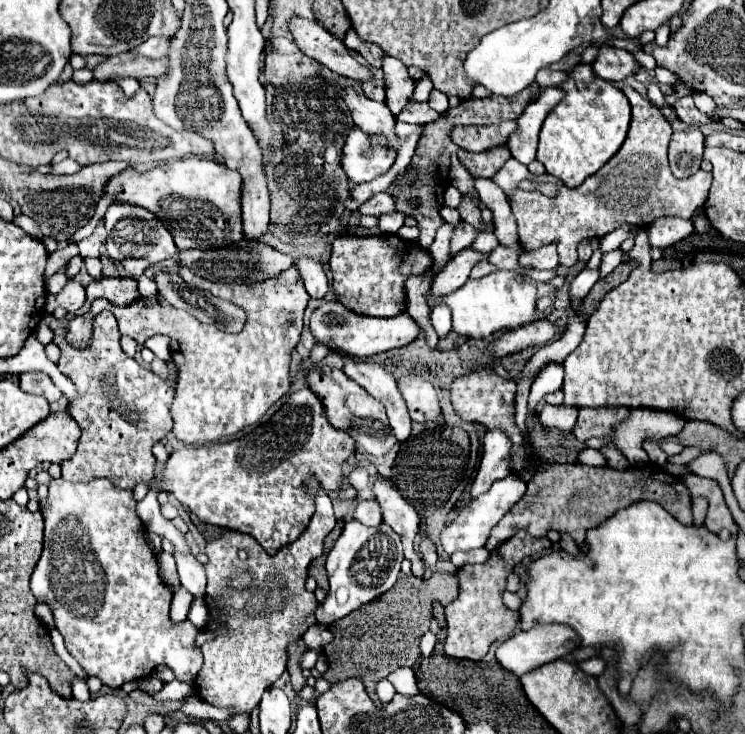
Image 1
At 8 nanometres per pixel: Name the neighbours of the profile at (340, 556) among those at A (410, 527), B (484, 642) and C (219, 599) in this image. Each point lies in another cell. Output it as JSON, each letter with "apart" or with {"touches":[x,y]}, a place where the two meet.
{"A":{"touches":[398,536]},"B":"apart","C":{"touches":[314,613]}}

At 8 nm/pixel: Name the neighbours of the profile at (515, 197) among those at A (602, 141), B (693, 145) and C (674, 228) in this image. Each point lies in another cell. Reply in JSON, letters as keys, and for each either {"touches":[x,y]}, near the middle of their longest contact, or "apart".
{"A":{"touches":[606,161]},"B":{"touches":[669,163]},"C":{"touches":[669,215]}}

